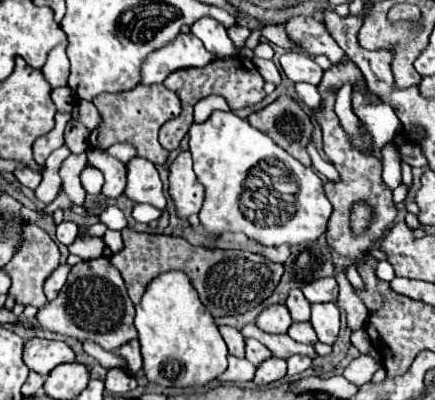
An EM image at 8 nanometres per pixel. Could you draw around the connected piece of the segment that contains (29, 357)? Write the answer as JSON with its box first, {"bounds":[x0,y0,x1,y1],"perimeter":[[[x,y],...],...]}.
{"bounds":[23,338,75,374],"perimeter":[[[33,338],[25,342],[23,348],[23,362],[29,370],[37,374],[49,374],[55,366],[63,362],[73,362],[75,354],[65,342]]]}

